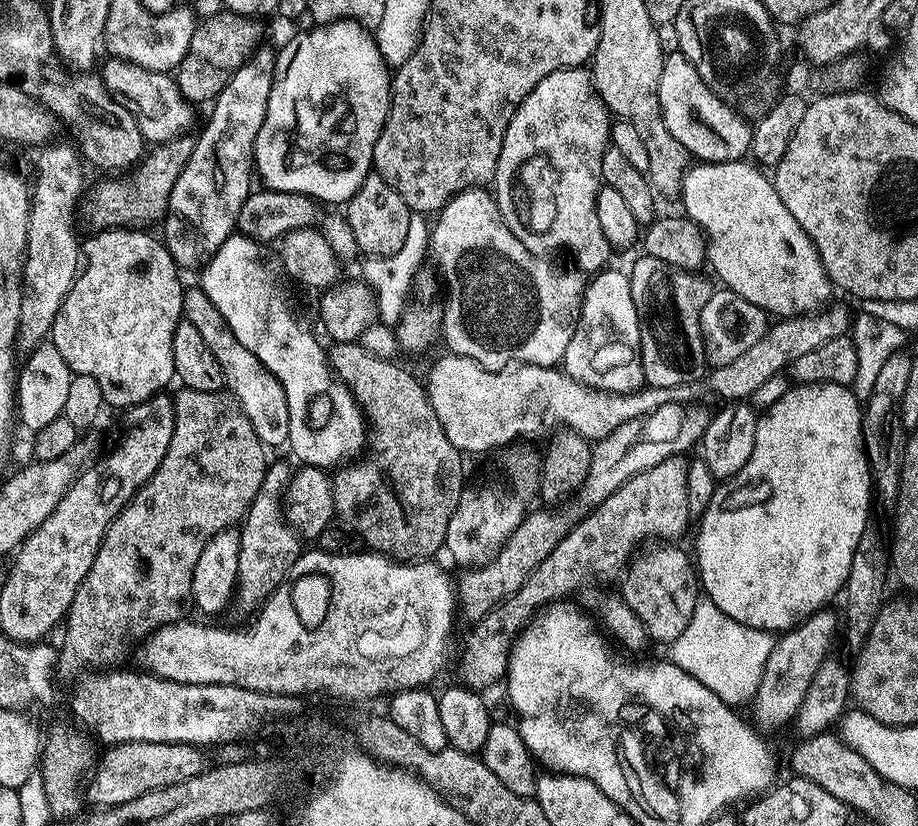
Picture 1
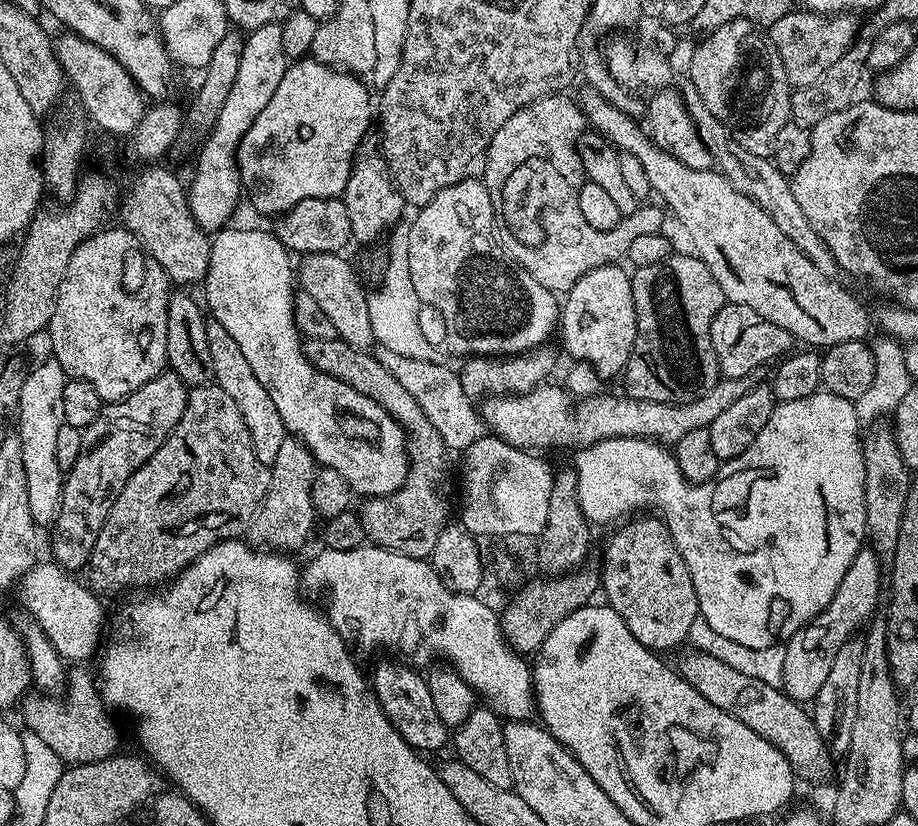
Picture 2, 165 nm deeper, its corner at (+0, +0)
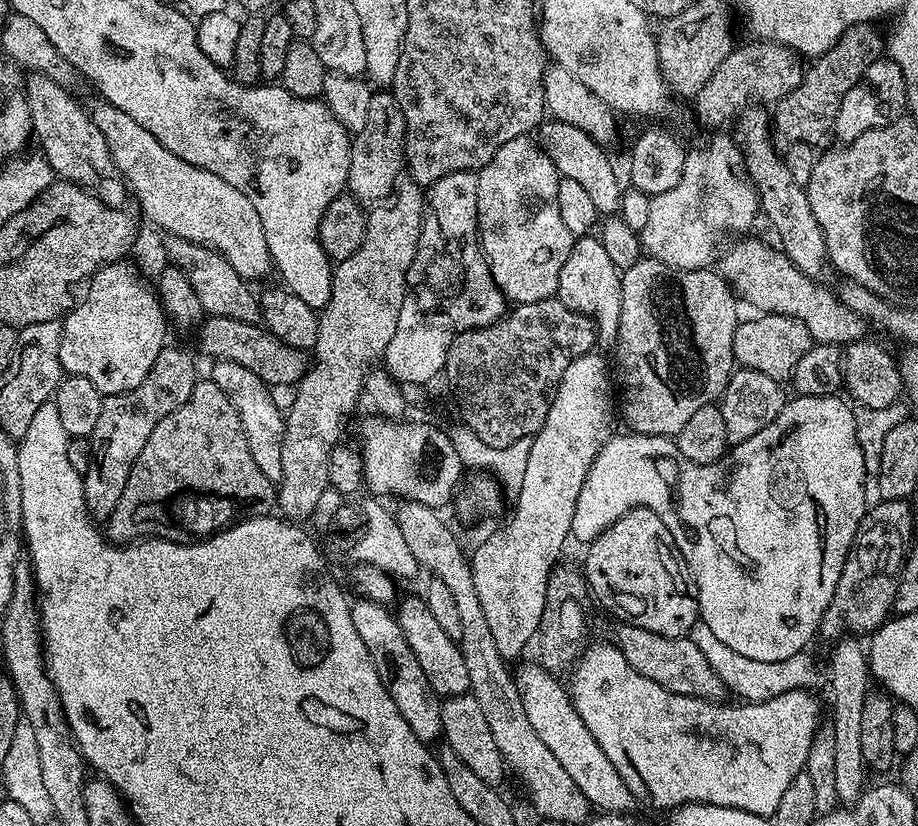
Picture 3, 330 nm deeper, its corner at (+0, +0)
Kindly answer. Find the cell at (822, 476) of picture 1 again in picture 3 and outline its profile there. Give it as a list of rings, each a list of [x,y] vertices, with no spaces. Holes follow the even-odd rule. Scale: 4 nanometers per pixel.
[[[802,396],[796,400],[789,399],[784,408],[754,438],[735,445],[721,460],[713,464],[695,464],[686,459],[682,450],[678,450],[675,439],[666,436],[628,436],[613,435],[602,446],[598,458],[590,466],[590,474],[586,474],[586,482],[582,482],[582,494],[578,494],[578,506],[574,506],[574,522],[572,523],[571,539],[581,540],[584,546],[591,544],[598,534],[602,534],[618,518],[622,518],[631,508],[649,508],[666,522],[666,530],[674,538],[682,558],[687,562],[692,575],[692,582],[696,589],[696,597],[700,603],[700,620],[719,638],[722,646],[730,646],[734,654],[742,654],[742,658],[754,658],[754,662],[782,662],[782,658],[790,658],[794,654],[805,651],[820,630],[820,623],[824,612],[830,606],[830,598],[834,598],[834,590],[838,586],[838,578],[842,574],[842,566],[852,549],[858,526],[862,522],[866,511],[864,496],[866,497],[866,473],[862,446],[858,442],[856,433],[856,413],[853,405],[847,399],[840,400],[834,396]]]

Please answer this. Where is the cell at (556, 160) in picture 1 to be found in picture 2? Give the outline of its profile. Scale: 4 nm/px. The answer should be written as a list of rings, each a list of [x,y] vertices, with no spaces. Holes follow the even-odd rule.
[[[568,94],[543,96],[528,104],[518,114],[514,114],[494,134],[488,151],[488,165],[482,177],[486,190],[490,194],[490,202],[496,215],[496,235],[498,243],[504,249],[507,259],[513,265],[521,264],[523,271],[534,282],[546,286],[554,294],[566,294],[590,270],[598,266],[606,266],[623,261],[628,255],[628,244],[643,236],[655,236],[661,231],[666,212],[663,207],[641,207],[632,216],[624,216],[614,230],[594,230],[582,218],[582,210],[578,210],[578,194],[582,183],[580,159],[576,153],[576,143],[586,131],[584,112],[575,99]]]

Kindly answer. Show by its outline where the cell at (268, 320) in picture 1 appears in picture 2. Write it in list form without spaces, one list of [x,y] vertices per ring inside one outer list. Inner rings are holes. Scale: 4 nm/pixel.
[[[225,226],[211,237],[208,272],[202,281],[203,299],[211,319],[222,322],[230,338],[238,342],[246,362],[250,362],[250,370],[254,370],[258,382],[266,386],[266,394],[270,394],[274,406],[278,406],[278,414],[282,414],[284,427],[312,451],[317,465],[338,470],[338,474],[346,478],[353,493],[360,495],[361,492],[361,497],[394,494],[408,477],[408,441],[404,429],[390,413],[378,406],[378,402],[366,398],[366,394],[358,394],[354,386],[318,370],[308,361],[294,318],[296,298],[293,257],[271,231],[232,227]]]

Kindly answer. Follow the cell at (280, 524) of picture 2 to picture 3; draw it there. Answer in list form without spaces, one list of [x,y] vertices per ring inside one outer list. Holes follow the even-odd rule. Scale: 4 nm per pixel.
[[[404,178],[397,183],[392,195],[381,204],[375,205],[367,213],[366,234],[362,246],[350,254],[350,258],[339,261],[332,274],[332,289],[328,305],[319,313],[318,342],[314,349],[314,359],[300,383],[295,385],[296,397],[292,409],[287,409],[284,421],[284,441],[282,442],[282,478],[276,489],[278,512],[289,522],[304,522],[308,515],[320,504],[324,491],[329,491],[328,467],[330,454],[341,443],[344,419],[353,411],[364,391],[364,379],[370,369],[385,355],[387,346],[399,328],[399,314],[402,313],[408,295],[408,272],[413,271],[412,263],[420,241],[420,227],[424,224],[424,202],[426,192],[421,185]]]

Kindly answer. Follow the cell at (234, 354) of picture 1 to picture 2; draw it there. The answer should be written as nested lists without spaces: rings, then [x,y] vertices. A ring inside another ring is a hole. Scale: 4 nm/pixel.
[[[211,318],[206,319],[206,339],[210,345],[210,359],[214,361],[215,384],[222,390],[226,390],[230,398],[234,398],[238,410],[242,410],[242,422],[246,422],[246,430],[250,430],[250,442],[254,446],[254,454],[258,454],[258,462],[270,466],[278,455],[282,442],[290,435],[282,422],[282,414],[278,414],[278,406],[274,406],[270,394],[266,394],[266,386],[262,386],[254,370],[250,370],[250,362],[246,362],[238,342],[230,338],[222,322]]]

